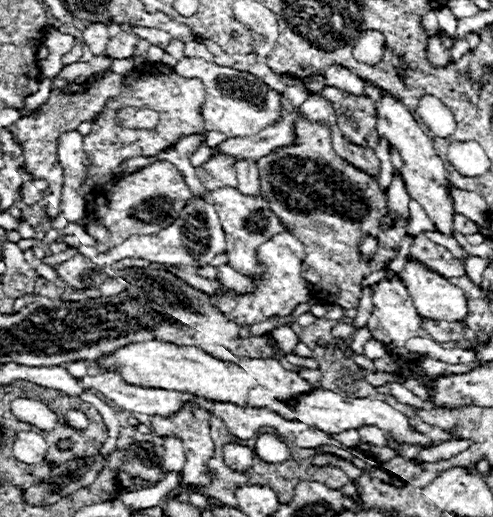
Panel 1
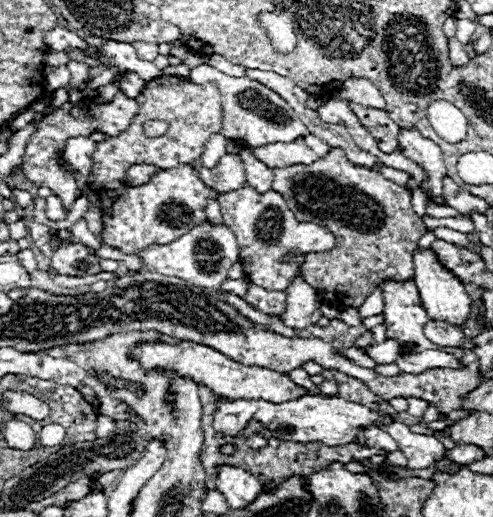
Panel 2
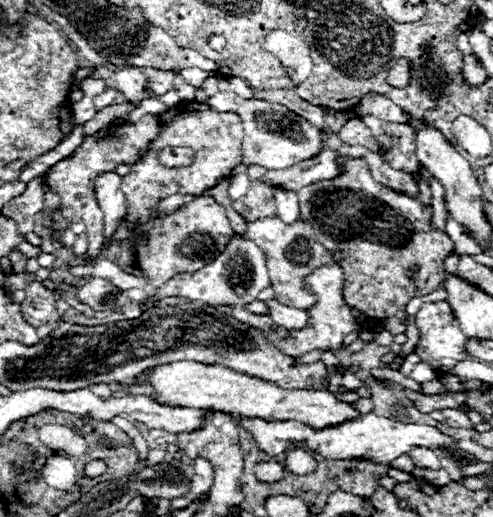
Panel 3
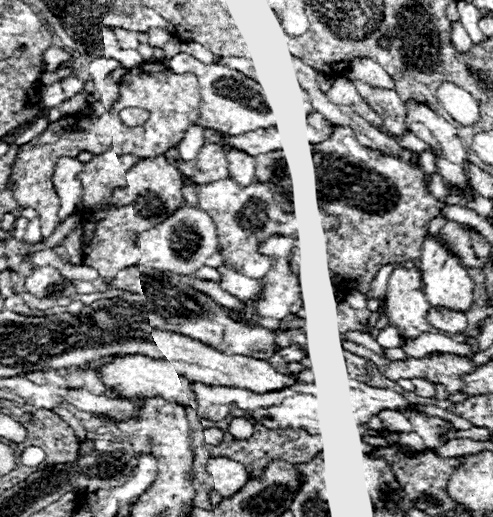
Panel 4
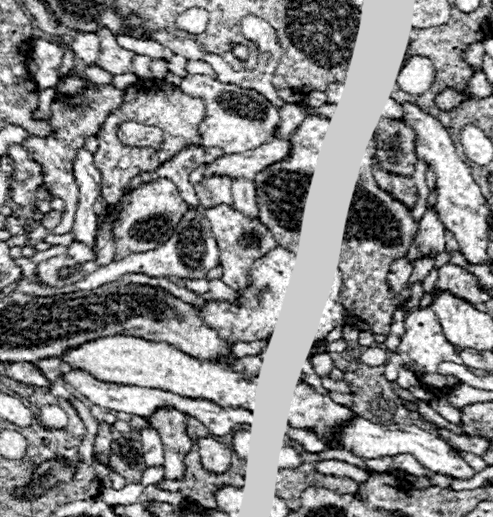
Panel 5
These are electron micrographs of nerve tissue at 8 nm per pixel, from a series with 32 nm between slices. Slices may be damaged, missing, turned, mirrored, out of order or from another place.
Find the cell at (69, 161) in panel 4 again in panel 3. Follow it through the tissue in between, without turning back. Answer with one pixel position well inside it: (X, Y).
(114, 204)

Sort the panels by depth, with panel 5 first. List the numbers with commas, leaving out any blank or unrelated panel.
5, 1, 3, 4, 2

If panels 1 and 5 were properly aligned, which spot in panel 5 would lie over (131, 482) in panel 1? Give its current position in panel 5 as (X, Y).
(111, 479)

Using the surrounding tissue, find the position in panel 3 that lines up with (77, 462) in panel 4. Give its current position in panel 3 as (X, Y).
(137, 472)

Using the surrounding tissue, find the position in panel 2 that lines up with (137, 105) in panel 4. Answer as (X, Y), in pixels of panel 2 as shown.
(156, 116)

